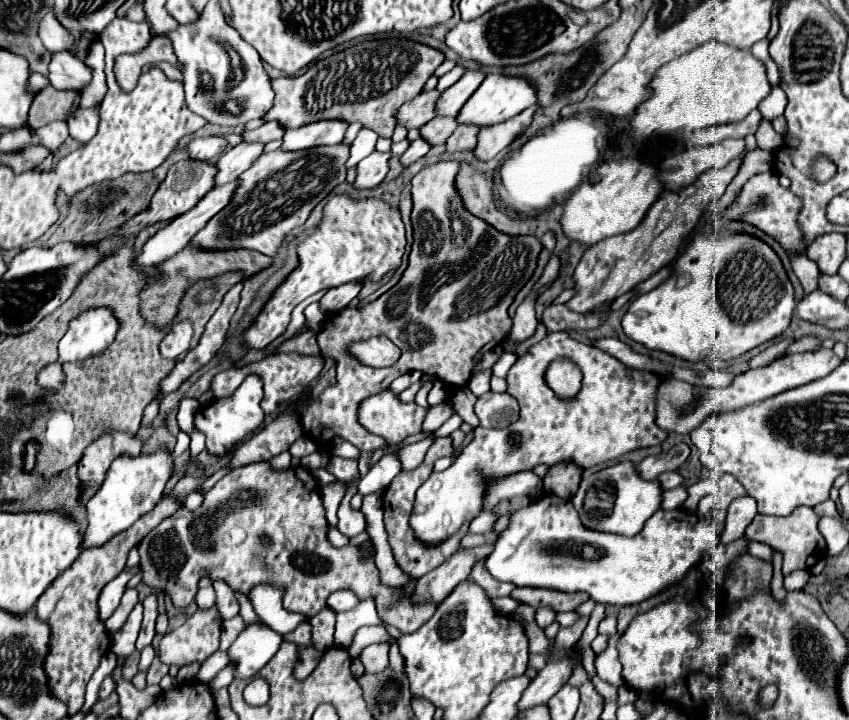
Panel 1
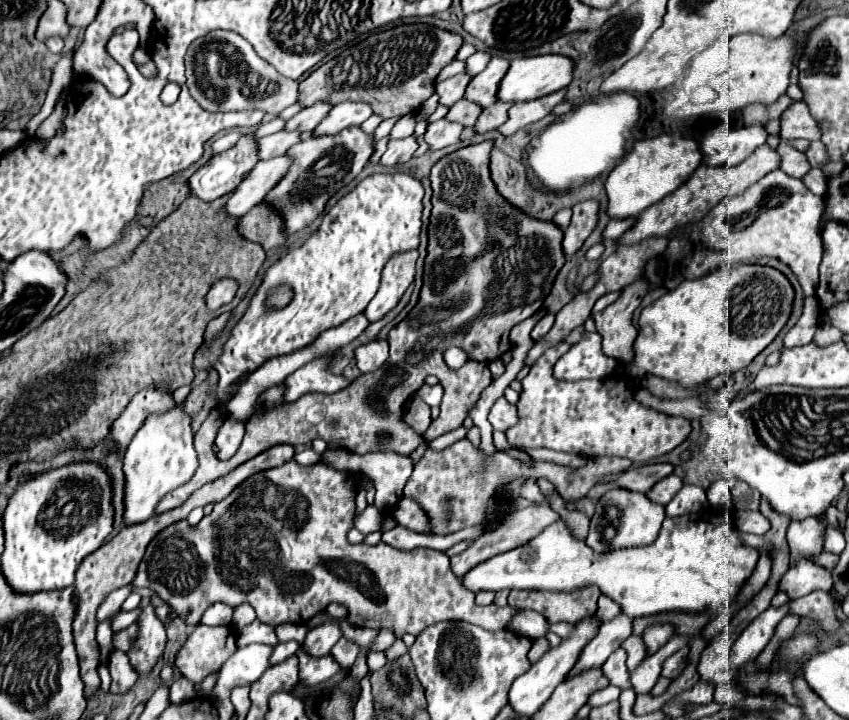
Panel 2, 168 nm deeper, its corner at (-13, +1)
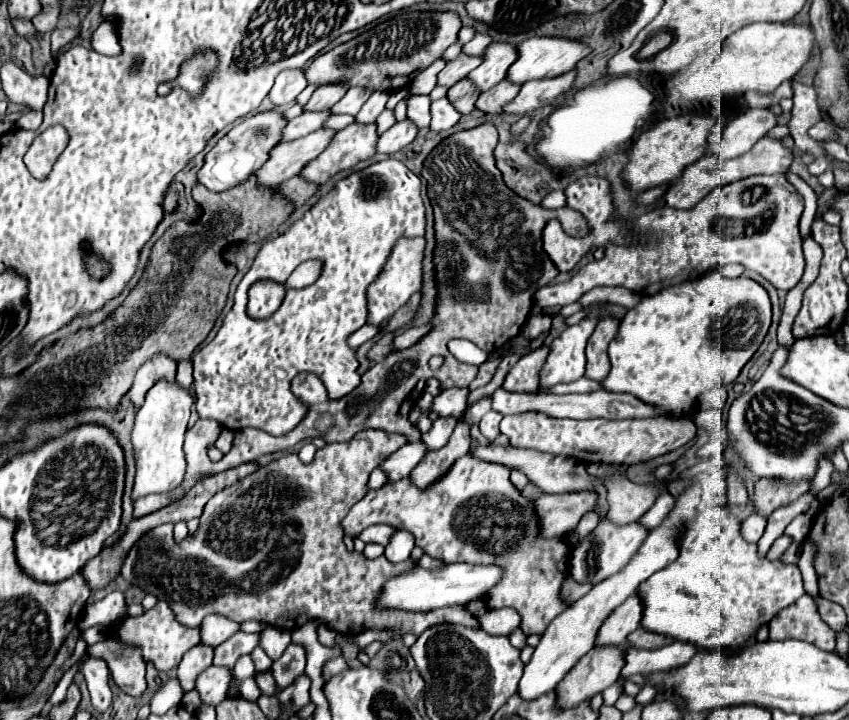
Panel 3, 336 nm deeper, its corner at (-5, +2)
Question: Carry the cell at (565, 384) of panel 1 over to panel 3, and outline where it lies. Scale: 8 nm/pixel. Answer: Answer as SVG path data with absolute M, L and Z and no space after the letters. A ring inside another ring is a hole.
M610 303L610 305L606 305L606 309L600 311L598 317L584 319L578 325L572 325L566 331L562 331L562 335L558 339L554 339L550 345L552 351L540 371L540 375L542 375L540 385L552 387L556 383L572 383L572 381L584 377L584 373L586 373L586 353L584 351L586 351L586 343L588 343L590 335L594 333L598 319L604 315L622 319L624 313L626 313L624 307Z

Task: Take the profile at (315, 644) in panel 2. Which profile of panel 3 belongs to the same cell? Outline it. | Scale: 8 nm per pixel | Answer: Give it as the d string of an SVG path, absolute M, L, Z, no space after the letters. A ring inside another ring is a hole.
M290 643L290 645L286 647L284 655L282 655L278 661L274 661L274 665L272 665L270 671L272 671L276 683L278 683L280 691L282 691L282 689L288 687L298 675L304 673L304 667L306 667L306 651L304 651L304 647Z

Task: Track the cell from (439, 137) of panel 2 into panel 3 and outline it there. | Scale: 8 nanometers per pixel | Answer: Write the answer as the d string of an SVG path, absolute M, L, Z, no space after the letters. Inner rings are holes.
M444 97L444 99L438 99L432 103L432 123L430 123L430 131L434 133L440 133L440 131L448 131L452 129L458 119L460 119L460 113L450 105L450 101Z

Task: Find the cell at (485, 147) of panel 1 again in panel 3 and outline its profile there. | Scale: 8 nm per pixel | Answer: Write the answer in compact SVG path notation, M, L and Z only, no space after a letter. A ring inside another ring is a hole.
M570 71L570 73L564 73L554 79L540 79L540 81L524 83L520 93L504 107L504 113L526 115L534 109L550 105L558 95L566 93L572 87L574 77L576 77L576 71Z

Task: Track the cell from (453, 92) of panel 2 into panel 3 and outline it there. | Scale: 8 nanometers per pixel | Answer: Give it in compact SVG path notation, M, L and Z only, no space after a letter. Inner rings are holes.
M460 53L460 57L456 61L450 61L446 63L446 67L438 73L438 85L442 87L448 87L462 81L462 77L468 77L468 73L472 69L476 69L480 65L482 57L468 57L464 53Z

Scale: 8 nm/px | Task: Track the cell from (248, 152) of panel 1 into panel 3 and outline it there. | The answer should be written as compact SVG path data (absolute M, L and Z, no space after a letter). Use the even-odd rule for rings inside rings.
M304 111L300 117L296 117L296 119L292 119L292 121L286 123L286 129L282 129L282 141L280 143L304 137L304 135L320 129L322 123L328 117L330 117L330 111L322 111L322 113L306 113Z

